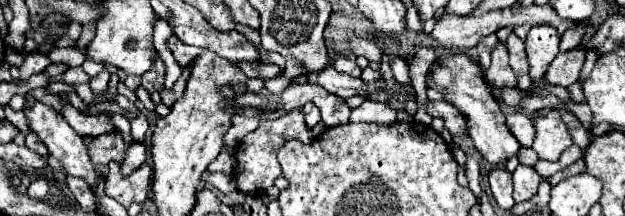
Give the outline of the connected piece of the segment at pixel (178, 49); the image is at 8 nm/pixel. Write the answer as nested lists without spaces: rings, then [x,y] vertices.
[[[171,36],[171,38],[167,40],[167,48],[173,52],[175,60],[177,60],[181,66],[191,64],[191,62],[199,56],[199,50],[197,50],[197,48],[187,46],[187,44],[181,44],[181,40],[175,38],[175,36]]]

